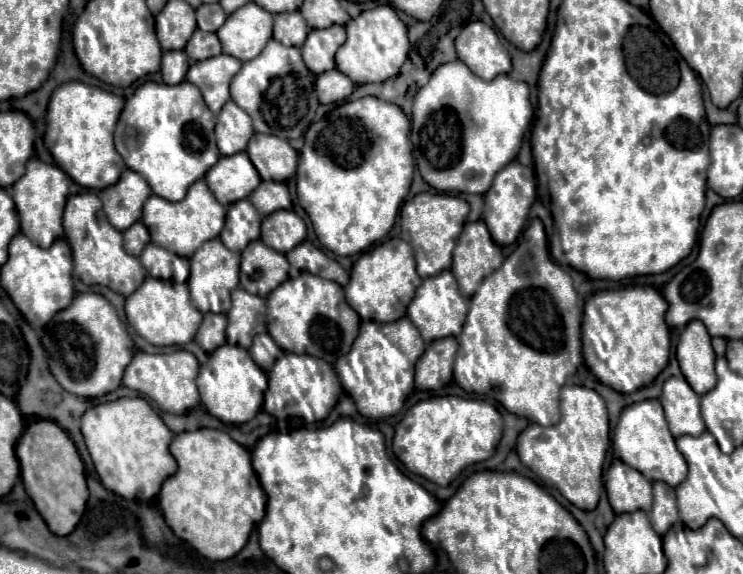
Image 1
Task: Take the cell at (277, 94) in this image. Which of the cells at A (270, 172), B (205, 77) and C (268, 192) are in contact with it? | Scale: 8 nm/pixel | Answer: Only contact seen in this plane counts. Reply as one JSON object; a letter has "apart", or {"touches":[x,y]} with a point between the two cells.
{"A":{"touches":[273,135]},"B":{"touches":[231,80]},"C":"apart"}

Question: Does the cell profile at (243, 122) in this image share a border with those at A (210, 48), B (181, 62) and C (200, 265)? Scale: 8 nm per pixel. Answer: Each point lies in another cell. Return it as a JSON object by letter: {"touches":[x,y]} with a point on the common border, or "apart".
{"A":"apart","B":"apart","C":"apart"}

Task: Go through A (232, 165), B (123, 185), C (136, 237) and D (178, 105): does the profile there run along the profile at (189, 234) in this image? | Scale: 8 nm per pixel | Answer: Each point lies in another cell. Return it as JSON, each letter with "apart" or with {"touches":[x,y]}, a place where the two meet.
{"A":{"touches":[212,193]},"B":{"touches":[143,206]},"C":{"touches":[147,229]},"D":{"touches":[177,200]}}

